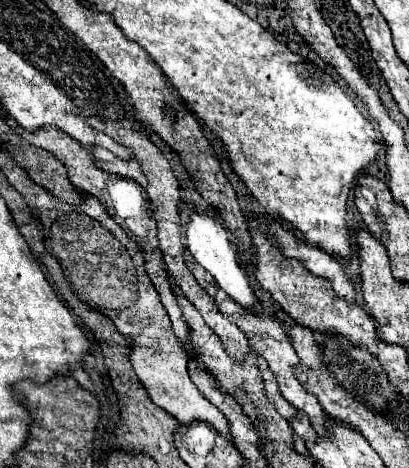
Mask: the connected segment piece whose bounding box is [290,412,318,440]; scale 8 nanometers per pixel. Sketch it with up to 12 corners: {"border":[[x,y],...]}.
{"border":[[306,414],[290,420],[292,430],[304,440],[316,440]]}

